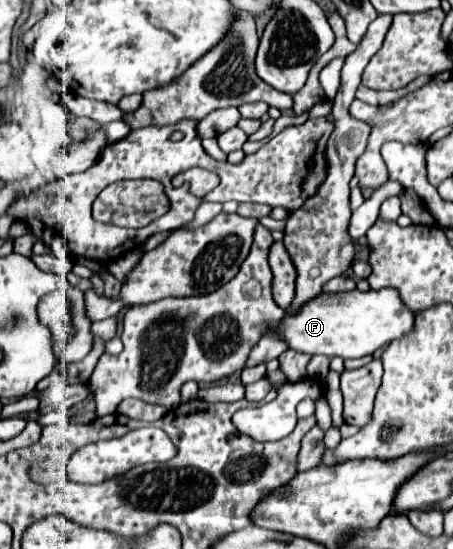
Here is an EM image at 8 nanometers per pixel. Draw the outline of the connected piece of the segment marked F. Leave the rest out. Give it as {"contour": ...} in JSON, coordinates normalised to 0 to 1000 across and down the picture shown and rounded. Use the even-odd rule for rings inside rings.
{"contour":[[[779,526],[757,534],[709,534],[695,545],[669,552],[651,570],[638,570],[616,585],[594,585],[585,607],[603,607],[647,639],[737,650],[728,659],[728,674],[755,679],[762,672],[757,654],[823,647],[868,617],[903,607],[912,599],[912,585],[916,574],[885,552],[876,530],[815,526],[801,534]]]}

